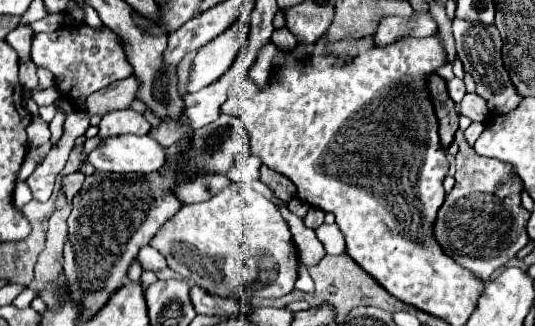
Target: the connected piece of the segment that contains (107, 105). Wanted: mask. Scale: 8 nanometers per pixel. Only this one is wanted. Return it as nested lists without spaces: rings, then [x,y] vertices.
[[[131,75],[127,79],[121,79],[117,83],[111,83],[109,87],[103,87],[101,91],[95,91],[85,99],[85,115],[107,115],[117,109],[127,109],[137,93],[137,79]]]

